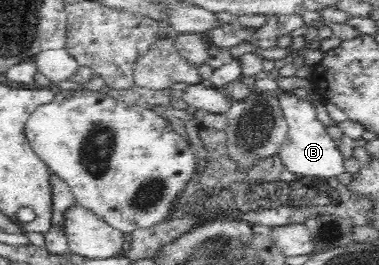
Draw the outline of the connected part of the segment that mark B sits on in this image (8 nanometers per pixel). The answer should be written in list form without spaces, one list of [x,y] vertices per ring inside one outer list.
[[[278,92],[279,105],[288,123],[288,134],[278,153],[284,168],[296,176],[316,177],[316,179],[336,179],[345,172],[342,153],[336,143],[328,136],[326,127],[317,119],[317,109],[306,99],[293,93]]]

